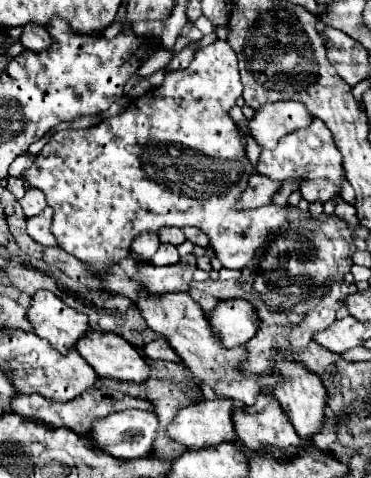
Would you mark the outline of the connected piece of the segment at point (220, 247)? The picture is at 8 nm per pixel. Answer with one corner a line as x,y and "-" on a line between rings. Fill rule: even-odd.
219,40
199,48
185,70
169,72
163,86
151,88
131,100
125,112
87,130
55,132
35,156
33,166
23,172
23,178
33,188
43,190
47,204
53,208
51,232
59,246
79,258
89,270
105,272
129,256
131,244
139,234
157,234
165,226
195,226
209,238
209,248
225,268
243,270
251,264
269,234
287,222
291,206
267,204
255,210
235,208
253,174
253,164
241,144
239,130
229,118
229,110
242,92
237,54
227,42
-
153,138
163,138
163,144
153,142

